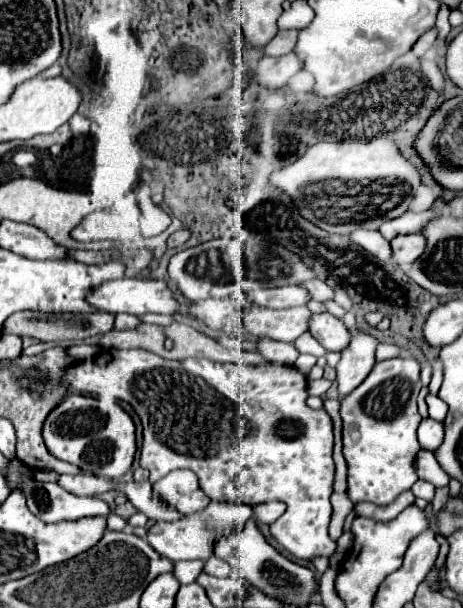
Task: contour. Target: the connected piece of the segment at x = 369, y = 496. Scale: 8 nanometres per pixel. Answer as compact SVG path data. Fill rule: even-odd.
M400 356L378 362L366 380L340 400L344 458L348 462L348 496L352 502L388 506L418 480L414 458L420 450L416 438L422 420L416 406L420 388L420 364L412 356Z

